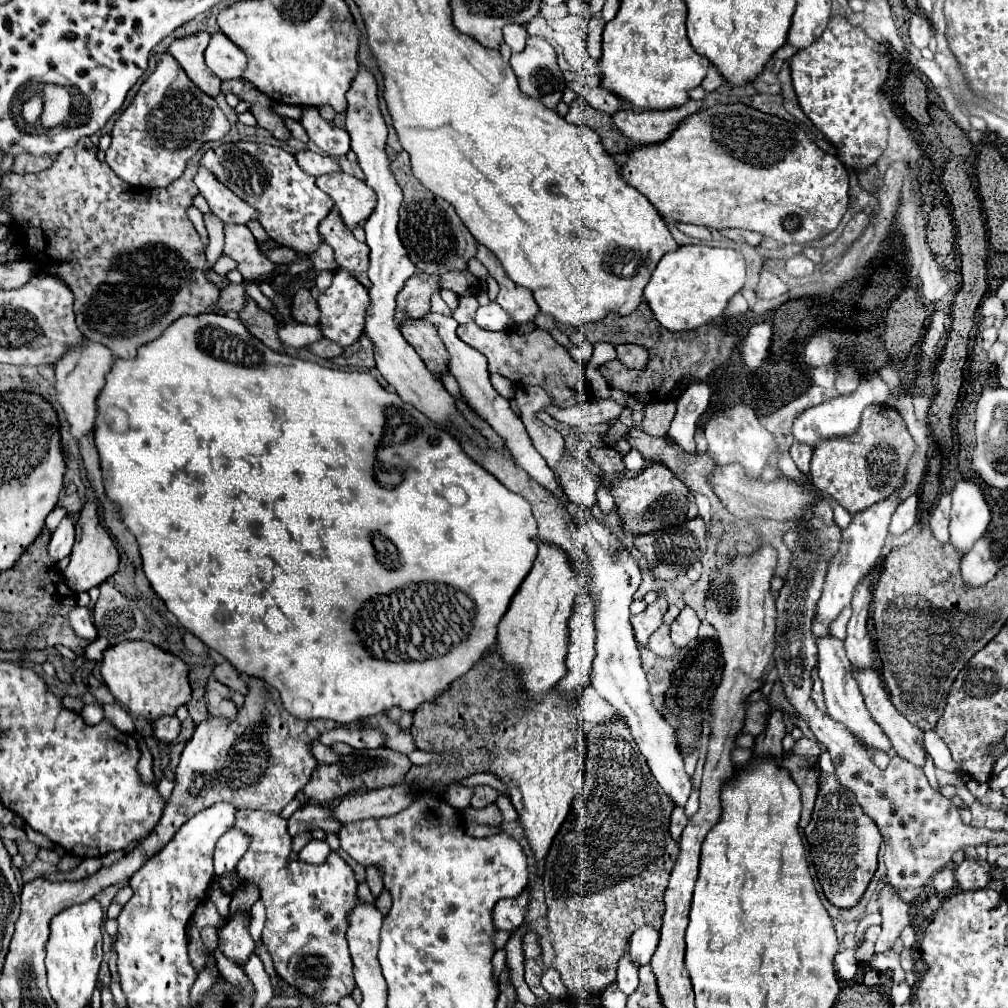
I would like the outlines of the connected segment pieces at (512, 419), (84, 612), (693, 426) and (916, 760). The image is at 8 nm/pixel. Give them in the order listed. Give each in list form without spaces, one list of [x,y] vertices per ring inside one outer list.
[[[428,312],[426,316],[422,316],[422,320],[426,320],[426,322],[430,322],[430,324],[436,326],[440,340],[444,342],[444,346],[446,346],[446,350],[448,350],[448,354],[450,354],[448,370],[456,376],[456,380],[458,380],[458,384],[460,384],[462,396],[464,396],[464,398],[468,400],[468,404],[476,410],[476,414],[478,414],[482,420],[486,420],[486,422],[504,438],[506,446],[510,448],[512,456],[516,458],[516,464],[518,464],[522,470],[526,470],[526,472],[530,474],[530,478],[536,480],[538,484],[542,484],[544,488],[562,494],[562,490],[558,488],[558,484],[556,484],[556,480],[554,480],[554,472],[548,468],[546,460],[536,452],[536,448],[534,448],[534,444],[532,444],[532,440],[530,440],[530,436],[528,436],[528,432],[526,432],[522,420],[512,412],[510,402],[508,402],[506,398],[502,398],[502,396],[492,388],[486,356],[484,356],[482,352],[474,350],[472,346],[468,346],[466,342],[462,342],[462,340],[458,338],[458,334],[456,334],[458,322],[456,322],[454,318],[446,318],[446,316],[442,316],[442,314]]]
[[[74,606],[70,610],[70,626],[84,640],[96,640],[98,638],[98,632],[96,632],[92,618],[90,618],[90,608]]]
[[[694,382],[688,386],[688,390],[678,400],[676,416],[672,420],[668,436],[676,438],[680,448],[686,454],[694,455],[694,450],[696,452],[694,432],[697,429],[698,418],[706,412],[714,392],[716,392],[714,386],[710,386],[706,382]]]
[[[866,670],[866,674],[856,674],[862,696],[866,696],[866,706],[872,718],[880,724],[880,728],[888,734],[894,754],[906,758],[916,766],[924,766],[924,746],[922,746],[922,730],[906,720],[888,698],[888,692],[874,670]]]

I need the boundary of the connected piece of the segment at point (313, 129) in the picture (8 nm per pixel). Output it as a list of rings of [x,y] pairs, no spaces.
[[[304,108],[302,126],[306,128],[310,140],[328,156],[346,156],[350,152],[350,138],[344,128],[334,126],[320,118],[318,108]]]

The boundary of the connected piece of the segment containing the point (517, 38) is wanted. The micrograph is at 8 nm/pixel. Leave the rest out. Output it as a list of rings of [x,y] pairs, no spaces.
[[[510,24],[510,26],[506,26],[506,30],[504,30],[504,42],[512,48],[512,52],[522,52],[522,48],[524,48],[524,44],[526,44],[526,38],[528,38],[528,32],[526,32],[526,28],[522,28],[522,26]]]

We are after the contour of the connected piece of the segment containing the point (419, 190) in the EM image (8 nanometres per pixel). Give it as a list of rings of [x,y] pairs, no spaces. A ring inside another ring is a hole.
[[[400,152],[398,158],[392,162],[392,170],[404,190],[404,202],[400,210],[400,222],[398,222],[398,234],[402,244],[408,250],[410,260],[416,264],[420,272],[462,272],[468,270],[468,260],[474,256],[476,240],[466,230],[462,220],[458,218],[452,204],[448,204],[444,198],[438,198],[428,188],[424,188],[418,178],[412,174],[410,156],[408,152]]]

